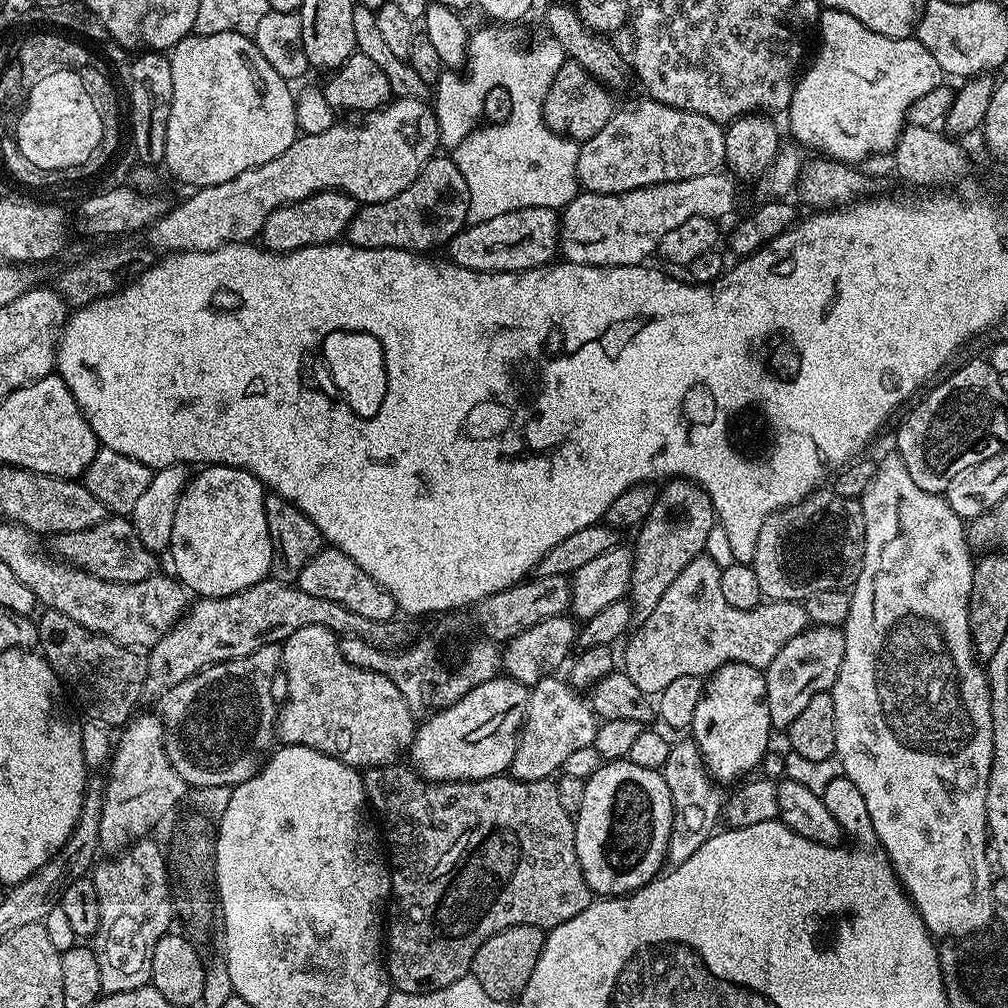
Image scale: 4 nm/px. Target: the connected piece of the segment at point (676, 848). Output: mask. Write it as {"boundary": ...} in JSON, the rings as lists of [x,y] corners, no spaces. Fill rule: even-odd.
{"boundary":[[[691,738],[672,744],[670,758],[666,758],[662,775],[672,799],[672,825],[666,860],[669,865],[675,866],[686,862],[686,858],[690,858],[690,854],[694,854],[694,850],[698,850],[698,846],[705,844],[717,831],[726,796],[723,791],[719,792],[721,789],[708,775],[708,769],[696,748],[696,741]]]}

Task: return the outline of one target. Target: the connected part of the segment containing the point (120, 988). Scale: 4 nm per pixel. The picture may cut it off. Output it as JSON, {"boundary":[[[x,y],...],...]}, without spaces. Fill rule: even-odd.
{"boundary":[[[152,839],[137,840],[119,854],[113,855],[111,858],[104,858],[108,860],[101,859],[90,873],[90,878],[94,882],[94,890],[98,890],[100,906],[100,925],[94,937],[98,970],[102,970],[100,991],[110,996],[119,992],[138,990],[151,981],[150,958],[154,958],[154,946],[158,942],[158,938],[165,936],[173,927],[172,888],[168,885],[170,864],[166,859],[166,854],[164,858],[164,852],[160,849],[159,842]]]}

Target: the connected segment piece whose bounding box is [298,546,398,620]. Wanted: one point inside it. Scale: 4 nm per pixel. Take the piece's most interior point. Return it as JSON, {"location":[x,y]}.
{"location":[330,574]}

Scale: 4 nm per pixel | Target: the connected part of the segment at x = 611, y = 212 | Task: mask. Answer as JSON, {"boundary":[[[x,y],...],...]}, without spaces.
{"boundary":[[[721,170],[719,172],[711,172],[710,174],[698,174],[698,178],[686,178],[678,182],[666,182],[665,184],[655,184],[649,188],[635,188],[632,192],[623,192],[617,196],[610,194],[598,194],[597,192],[579,191],[576,193],[574,199],[562,209],[562,219],[560,221],[560,250],[559,255],[563,257],[567,263],[570,264],[589,264],[595,268],[605,268],[606,266],[622,266],[623,264],[644,264],[647,261],[647,256],[651,252],[655,253],[659,249],[662,238],[666,238],[669,230],[675,230],[676,227],[682,226],[682,222],[688,221],[695,216],[702,218],[710,218],[717,222],[723,221],[723,216],[728,216],[736,208],[736,184],[737,181],[733,179],[727,171]]]}

